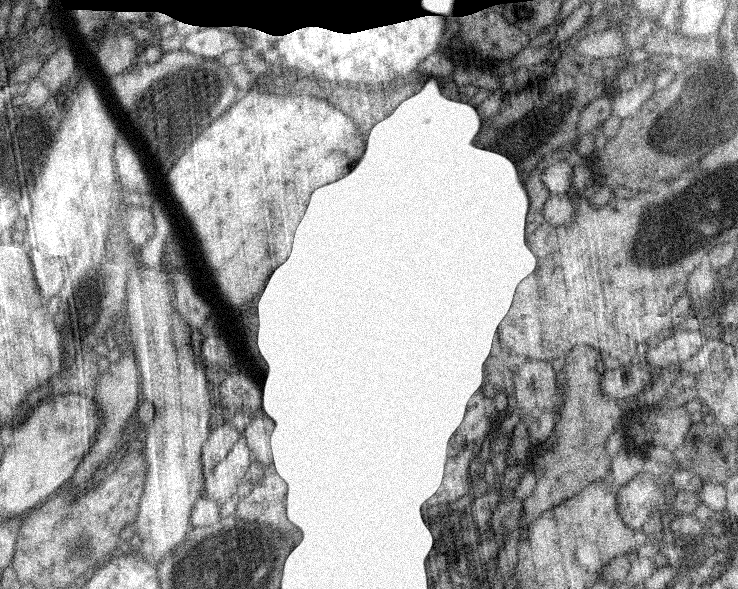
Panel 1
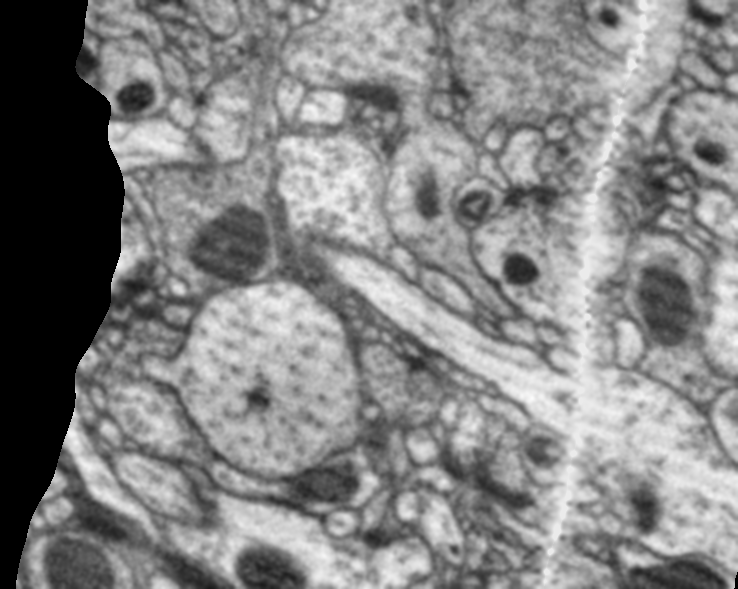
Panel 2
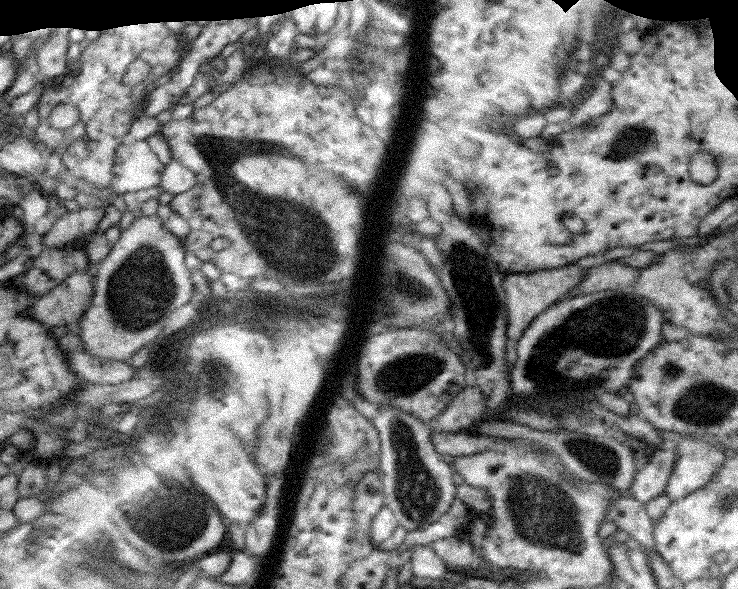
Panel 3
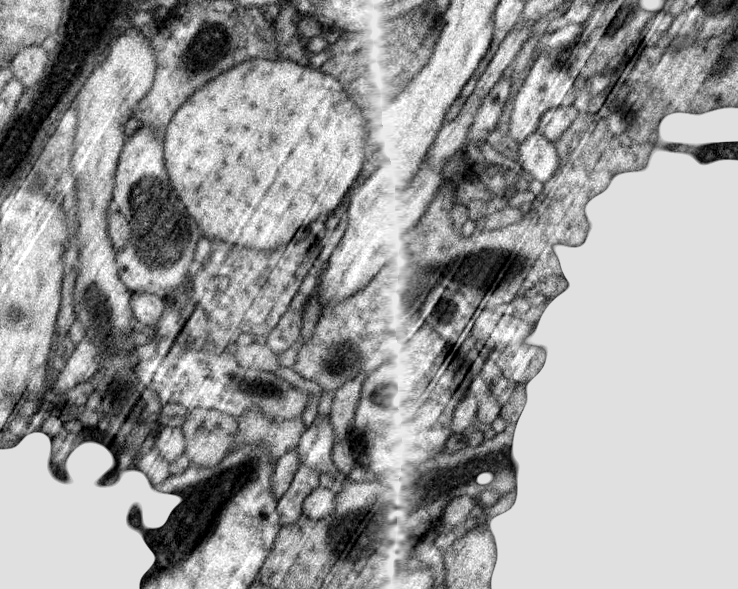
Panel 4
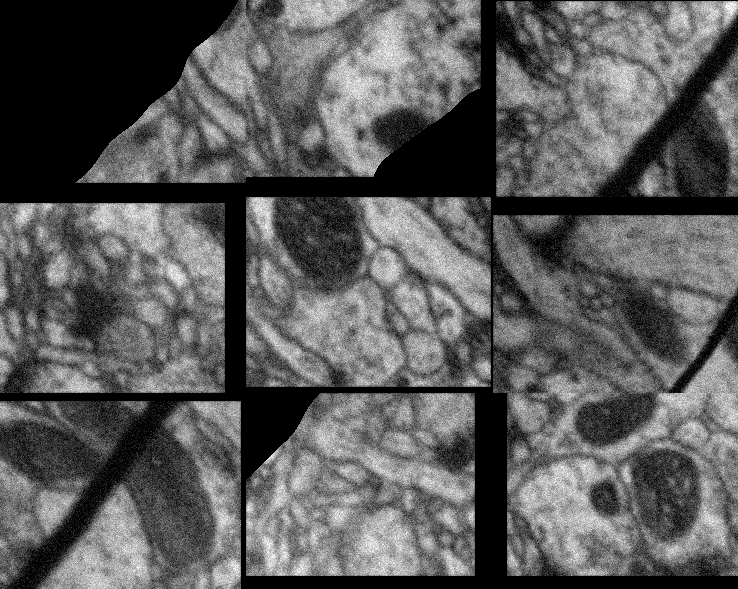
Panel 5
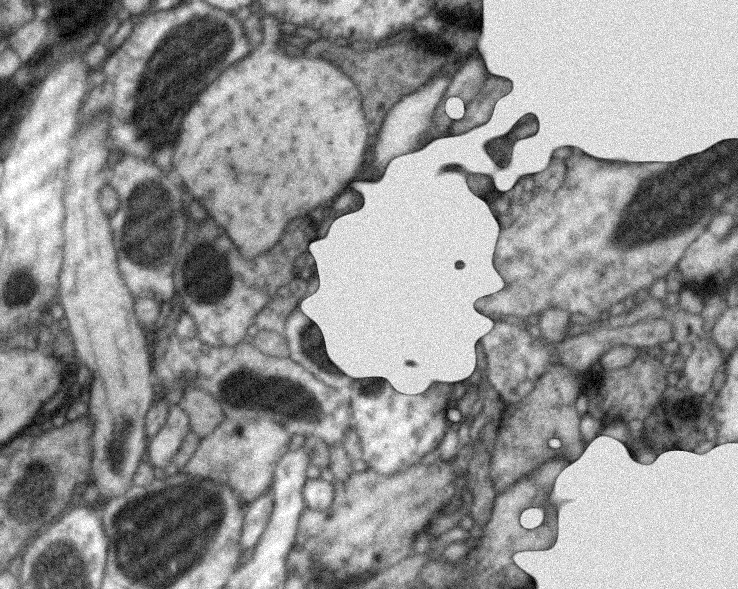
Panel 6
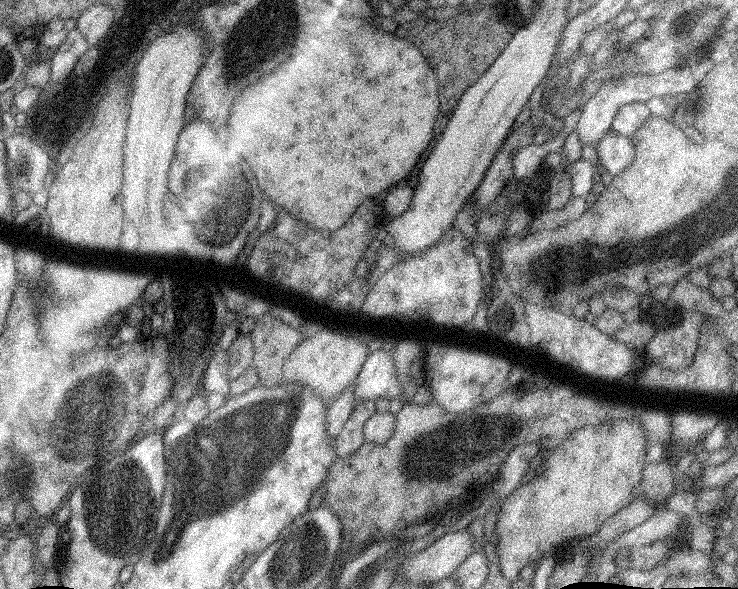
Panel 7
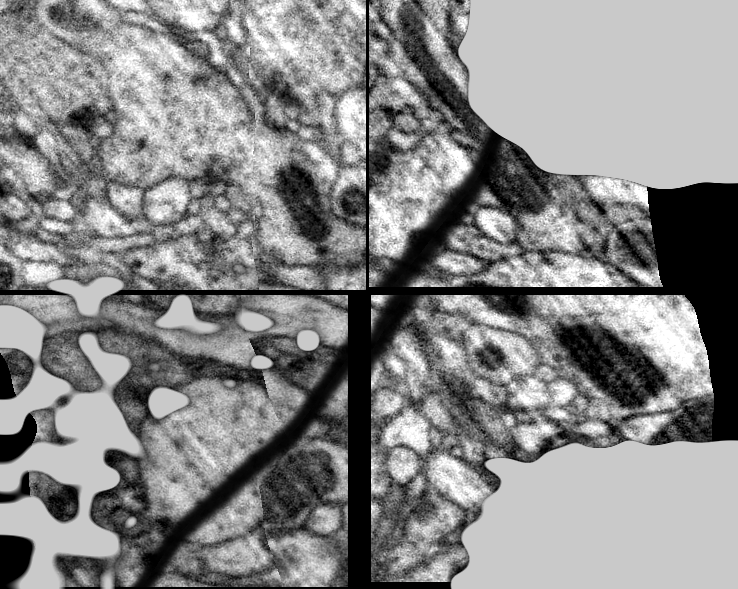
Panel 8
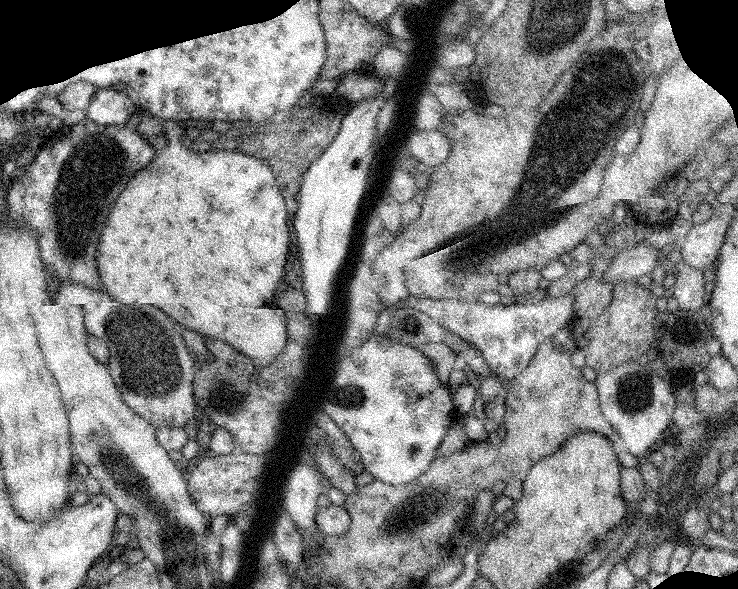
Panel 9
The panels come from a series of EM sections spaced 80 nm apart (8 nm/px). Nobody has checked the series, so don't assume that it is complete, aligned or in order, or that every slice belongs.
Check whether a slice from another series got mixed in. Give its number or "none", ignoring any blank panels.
3

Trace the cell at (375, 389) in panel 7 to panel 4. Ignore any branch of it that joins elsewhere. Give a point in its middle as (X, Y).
(316, 447)

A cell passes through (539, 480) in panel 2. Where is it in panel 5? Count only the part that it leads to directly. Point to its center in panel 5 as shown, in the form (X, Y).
(425, 353)

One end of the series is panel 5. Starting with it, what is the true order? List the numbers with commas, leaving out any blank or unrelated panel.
5, 1, 6, 9, 7, 4, 8, 2

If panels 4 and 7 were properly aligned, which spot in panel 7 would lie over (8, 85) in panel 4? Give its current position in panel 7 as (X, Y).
(72, 47)

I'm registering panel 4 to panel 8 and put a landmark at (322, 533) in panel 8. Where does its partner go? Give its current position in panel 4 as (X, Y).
(107, 226)

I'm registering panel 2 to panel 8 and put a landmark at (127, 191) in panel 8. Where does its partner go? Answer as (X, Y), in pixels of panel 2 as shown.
(296, 79)

